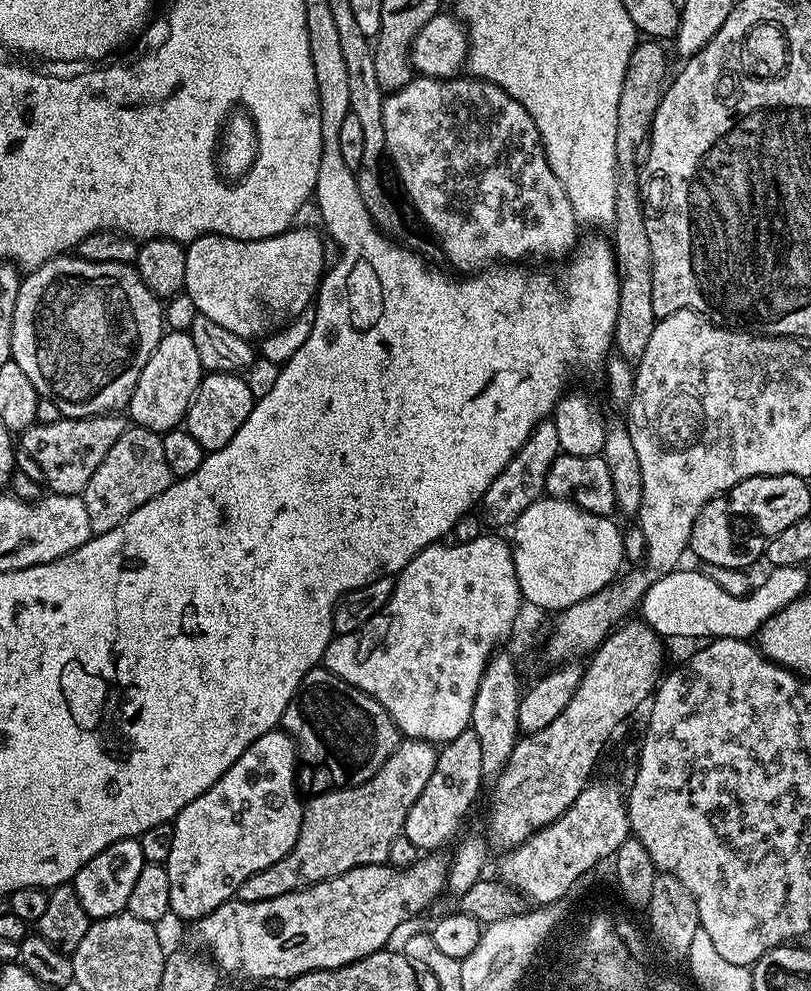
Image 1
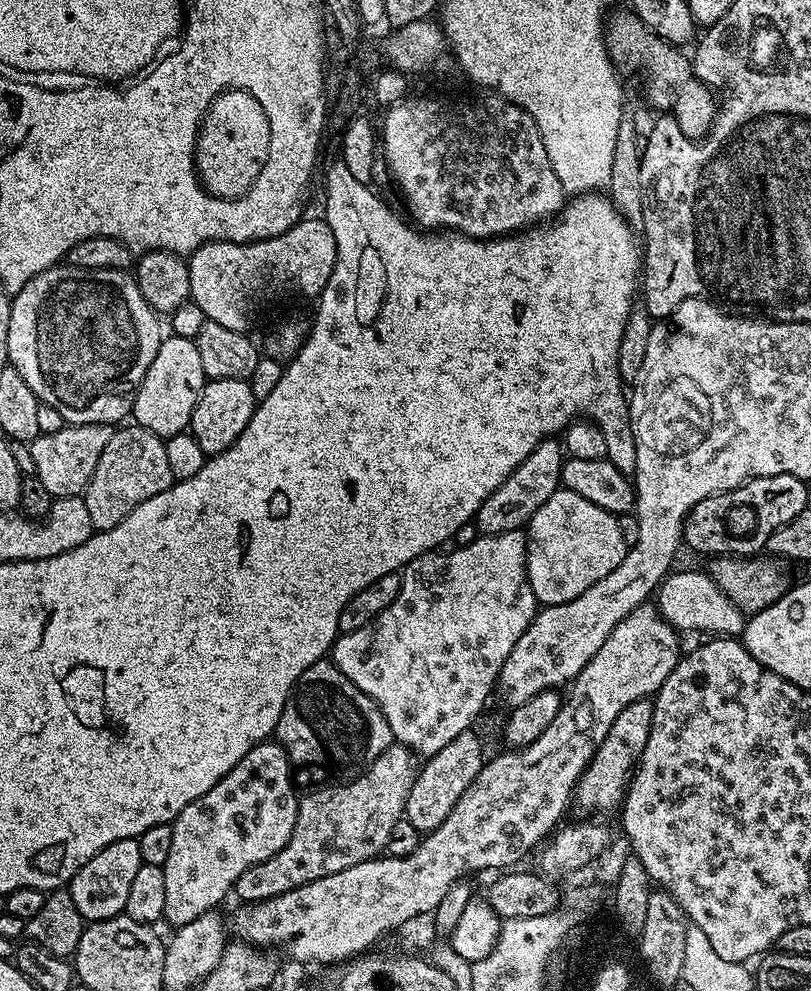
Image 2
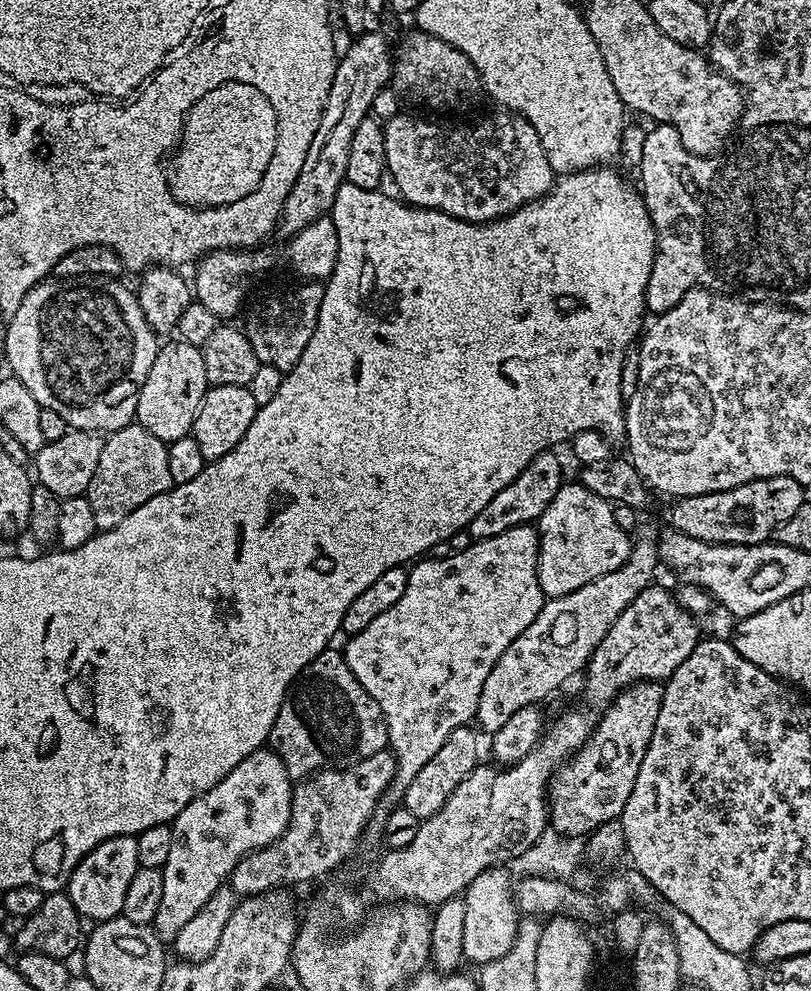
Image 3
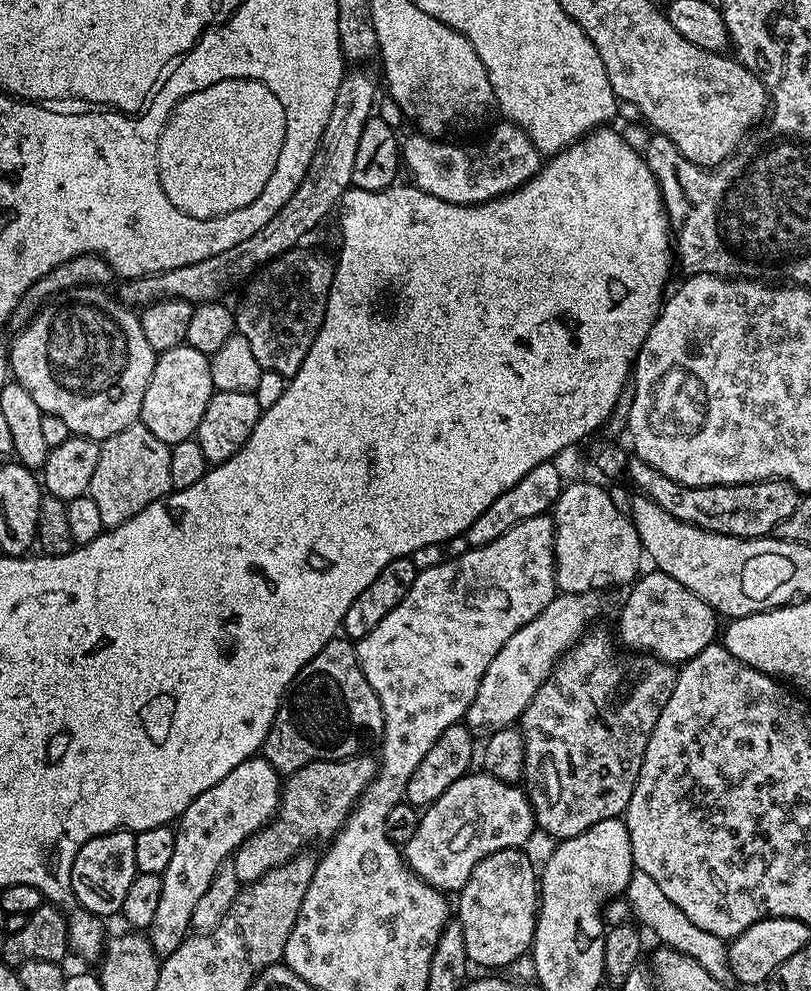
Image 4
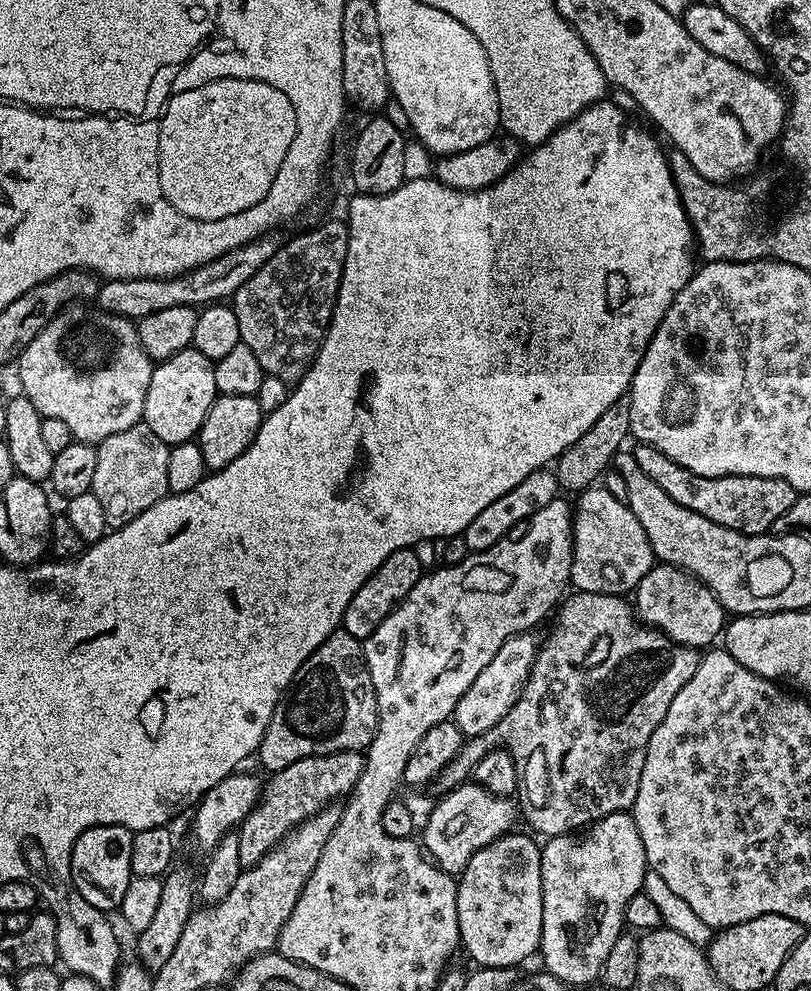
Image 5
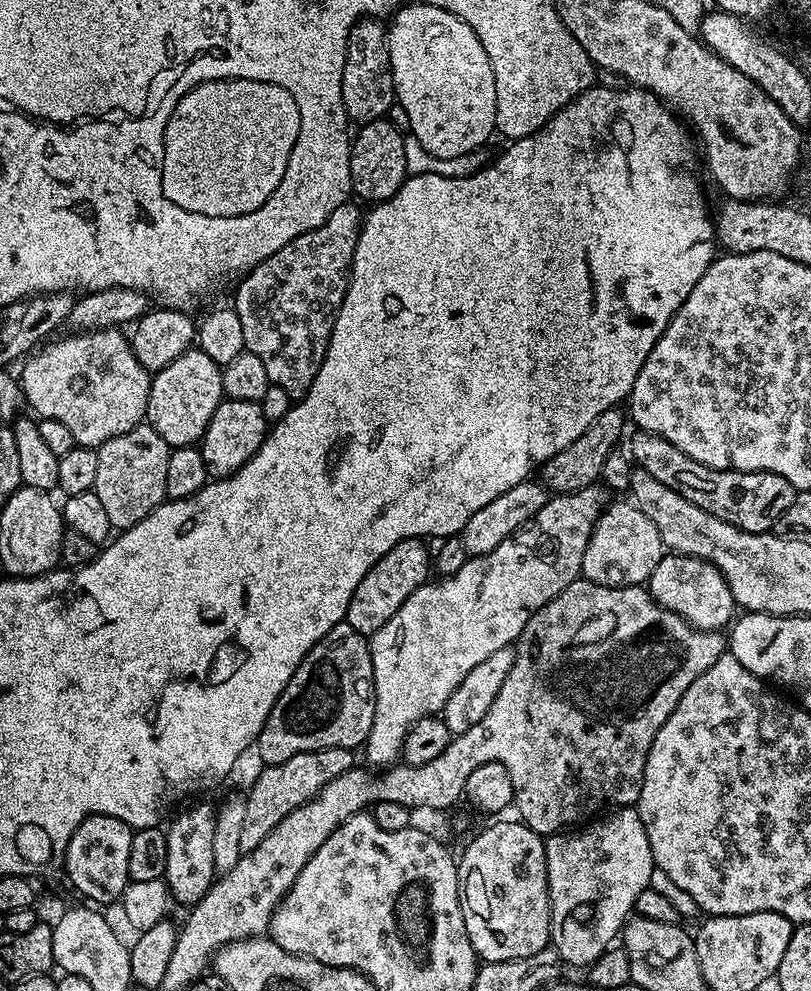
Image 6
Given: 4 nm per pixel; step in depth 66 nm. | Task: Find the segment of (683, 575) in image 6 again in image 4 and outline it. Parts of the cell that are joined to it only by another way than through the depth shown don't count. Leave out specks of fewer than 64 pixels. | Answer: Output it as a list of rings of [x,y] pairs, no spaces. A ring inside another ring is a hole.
[[[655,570],[646,572],[627,589],[628,597],[625,598],[624,605],[620,608],[620,640],[628,647],[625,649],[635,650],[640,654],[654,655],[673,666],[683,665],[684,661],[694,658],[702,650],[706,650],[706,646],[710,646],[717,639],[718,614],[706,601],[698,598],[698,594],[686,590],[686,586],[682,586],[682,582],[676,582],[674,578],[670,578],[664,572]]]

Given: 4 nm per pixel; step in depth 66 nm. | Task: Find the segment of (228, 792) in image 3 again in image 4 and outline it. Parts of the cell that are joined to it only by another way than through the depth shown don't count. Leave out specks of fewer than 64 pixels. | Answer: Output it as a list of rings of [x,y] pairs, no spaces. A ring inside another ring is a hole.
[[[253,758],[234,766],[218,786],[210,786],[210,790],[198,794],[198,798],[186,806],[174,828],[176,837],[170,866],[166,866],[160,877],[162,894],[158,898],[154,922],[146,929],[150,946],[157,956],[169,956],[182,946],[192,928],[194,906],[198,906],[210,882],[214,882],[218,866],[222,866],[246,838],[272,823],[280,807],[281,787],[281,773],[270,766],[268,760]]]

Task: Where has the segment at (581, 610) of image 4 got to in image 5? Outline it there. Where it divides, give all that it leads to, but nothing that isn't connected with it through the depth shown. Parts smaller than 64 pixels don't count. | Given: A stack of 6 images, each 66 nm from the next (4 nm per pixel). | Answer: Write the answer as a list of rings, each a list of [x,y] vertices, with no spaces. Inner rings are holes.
[[[531,631],[521,632],[519,636],[511,636],[506,642],[502,642],[502,650],[494,654],[490,666],[474,678],[470,690],[458,698],[458,706],[452,712],[451,719],[455,720],[458,730],[466,738],[483,736],[492,731],[492,727],[508,713],[510,706],[520,697],[524,683],[528,681],[528,675],[532,669],[532,663],[536,660],[538,640],[532,637]]]

